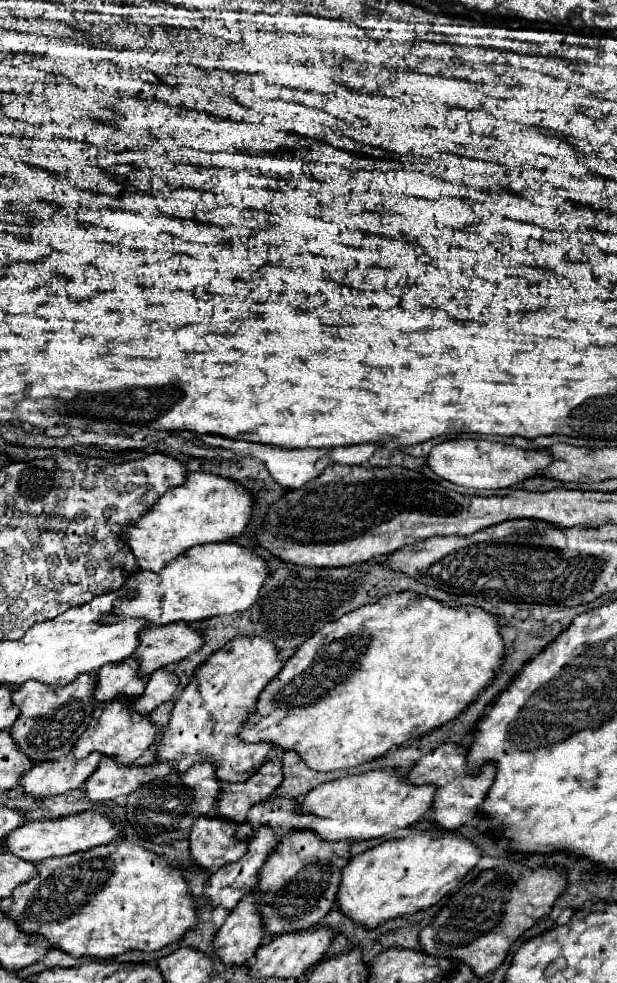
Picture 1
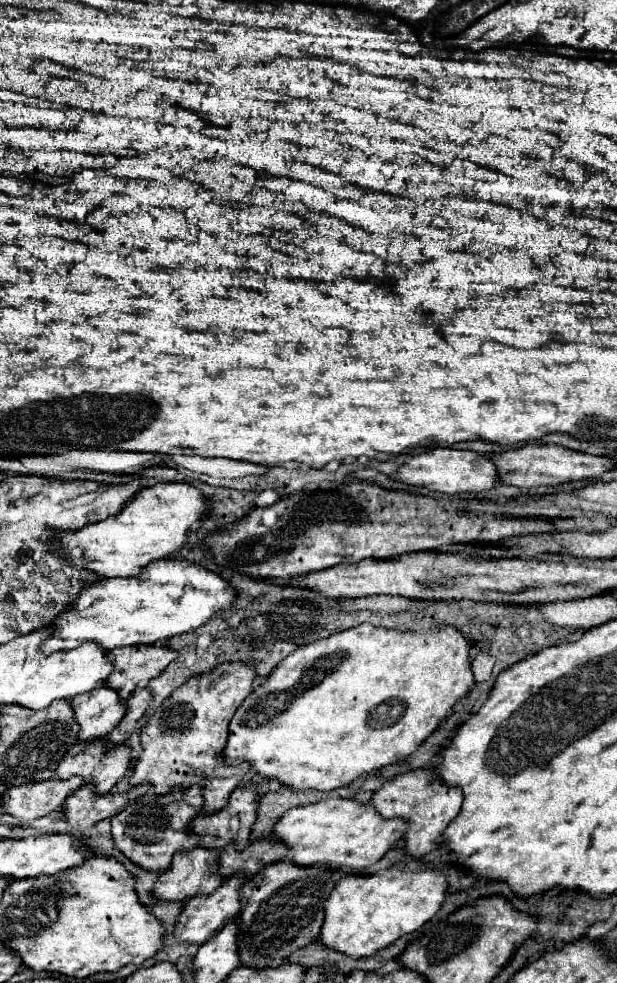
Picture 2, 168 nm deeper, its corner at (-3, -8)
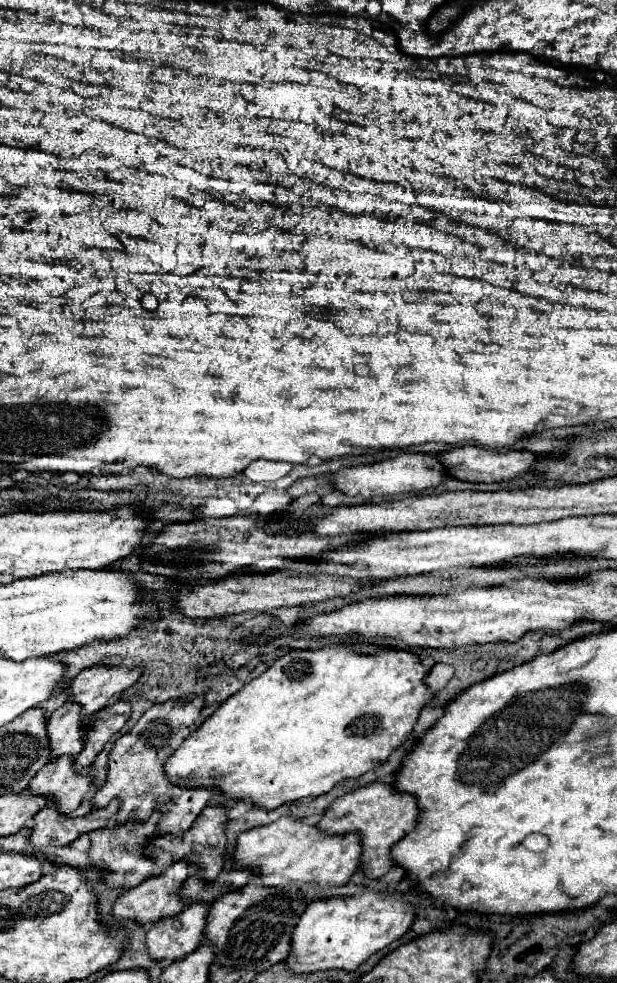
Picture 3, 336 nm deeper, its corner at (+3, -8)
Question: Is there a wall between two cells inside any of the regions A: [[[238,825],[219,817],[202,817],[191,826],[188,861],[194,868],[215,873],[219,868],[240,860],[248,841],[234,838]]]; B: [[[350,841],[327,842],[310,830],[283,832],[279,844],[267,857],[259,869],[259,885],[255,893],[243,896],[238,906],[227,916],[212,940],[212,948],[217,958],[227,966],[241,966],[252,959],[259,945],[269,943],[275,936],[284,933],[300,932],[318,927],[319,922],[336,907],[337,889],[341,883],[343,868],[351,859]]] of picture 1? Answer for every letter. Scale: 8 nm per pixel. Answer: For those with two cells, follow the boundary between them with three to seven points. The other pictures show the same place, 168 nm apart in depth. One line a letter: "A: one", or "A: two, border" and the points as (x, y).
A: one
B: two, border (255, 893), (255, 903), (263, 930), (262, 943)

